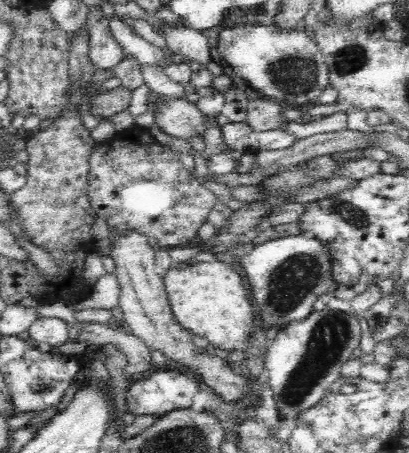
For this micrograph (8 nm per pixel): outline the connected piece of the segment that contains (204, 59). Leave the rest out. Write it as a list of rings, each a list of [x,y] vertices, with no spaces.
[[[163,21],[162,36],[168,51],[176,58],[187,57],[202,67],[212,62],[209,44],[202,31],[179,25],[169,25]]]

